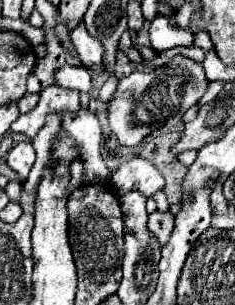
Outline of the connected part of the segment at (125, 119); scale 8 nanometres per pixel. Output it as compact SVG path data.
M175 56L165 66L155 70L135 70L133 74L119 80L119 86L113 98L107 102L109 128L123 146L137 146L147 134L163 126L177 126L183 118L183 112L193 106L207 90L209 80L201 64Z

